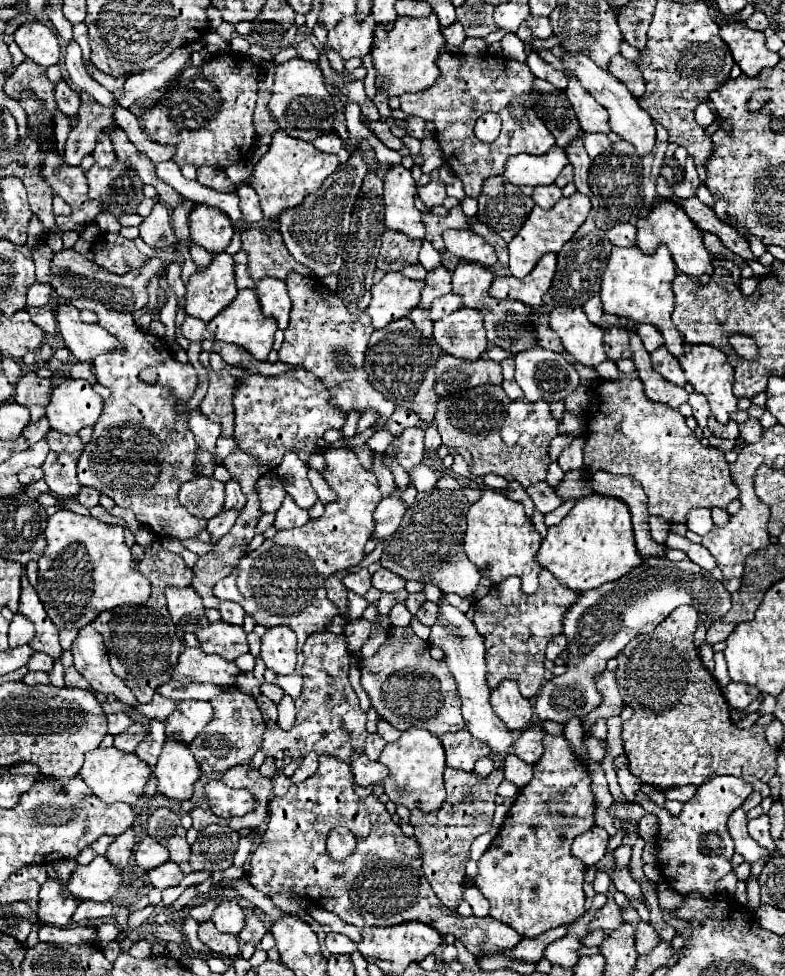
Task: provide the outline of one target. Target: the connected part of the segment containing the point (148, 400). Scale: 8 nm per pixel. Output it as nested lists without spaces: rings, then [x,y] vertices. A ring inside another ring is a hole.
[[[74,299],[72,305],[94,311],[98,323],[126,345],[122,355],[100,355],[92,363],[98,383],[106,385],[112,393],[104,401],[104,413],[94,425],[92,439],[80,455],[80,485],[94,487],[112,497],[116,505],[132,509],[138,523],[152,527],[158,537],[176,537],[180,541],[196,539],[198,533],[206,529],[208,519],[190,515],[178,503],[178,489],[182,483],[196,477],[194,459],[198,445],[186,421],[174,413],[174,403],[192,397],[198,385],[196,369],[190,363],[176,361],[164,339],[140,331],[130,313],[110,311],[92,299]],[[148,367],[158,371],[156,383],[140,379],[140,371]],[[130,445],[140,453],[130,451]]]

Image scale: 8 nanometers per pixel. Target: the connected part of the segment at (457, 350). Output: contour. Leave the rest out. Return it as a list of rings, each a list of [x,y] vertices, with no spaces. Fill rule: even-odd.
[[[460,307],[458,311],[434,321],[434,341],[452,357],[478,361],[488,347],[482,313]]]

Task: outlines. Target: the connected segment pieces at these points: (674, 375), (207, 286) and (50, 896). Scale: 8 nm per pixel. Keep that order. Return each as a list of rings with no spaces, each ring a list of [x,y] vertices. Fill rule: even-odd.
[[[664,345],[658,347],[654,353],[650,353],[650,357],[652,357],[652,367],[654,367],[664,379],[668,379],[670,383],[680,385],[680,387],[686,385],[686,377],[684,377],[684,371],[682,371],[680,363],[666,351]]]
[[[226,251],[214,255],[212,263],[204,271],[190,277],[186,291],[186,313],[204,323],[214,319],[214,315],[226,309],[234,301],[234,295],[238,295],[234,257]]]
[[[48,879],[40,889],[40,909],[38,919],[46,925],[64,927],[70,923],[72,913],[78,907],[78,899],[66,893],[70,879]]]

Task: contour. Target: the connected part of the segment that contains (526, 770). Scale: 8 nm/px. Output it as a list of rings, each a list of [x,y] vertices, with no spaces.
[[[510,753],[504,761],[504,777],[520,789],[530,783],[532,771],[534,771],[534,767],[530,763],[524,763],[522,759],[518,759],[514,753]]]

